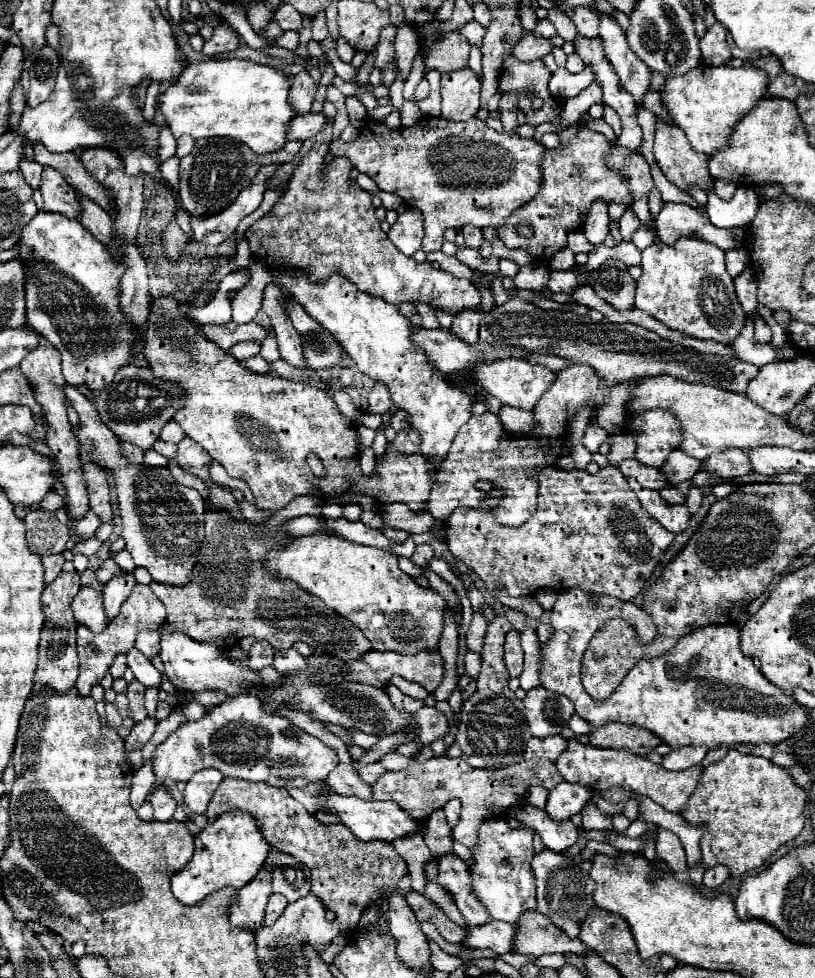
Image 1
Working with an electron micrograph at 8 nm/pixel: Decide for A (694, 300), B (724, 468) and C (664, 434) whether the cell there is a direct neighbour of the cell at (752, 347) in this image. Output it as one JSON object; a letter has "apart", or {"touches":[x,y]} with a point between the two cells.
{"A":{"touches":[739,332]},"B":"apart","C":"apart"}

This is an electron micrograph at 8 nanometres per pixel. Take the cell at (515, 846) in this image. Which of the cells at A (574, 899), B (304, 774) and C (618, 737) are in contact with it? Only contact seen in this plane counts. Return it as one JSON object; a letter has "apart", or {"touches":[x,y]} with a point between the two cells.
{"A":{"touches":[535,881]},"B":"apart","C":"apart"}

